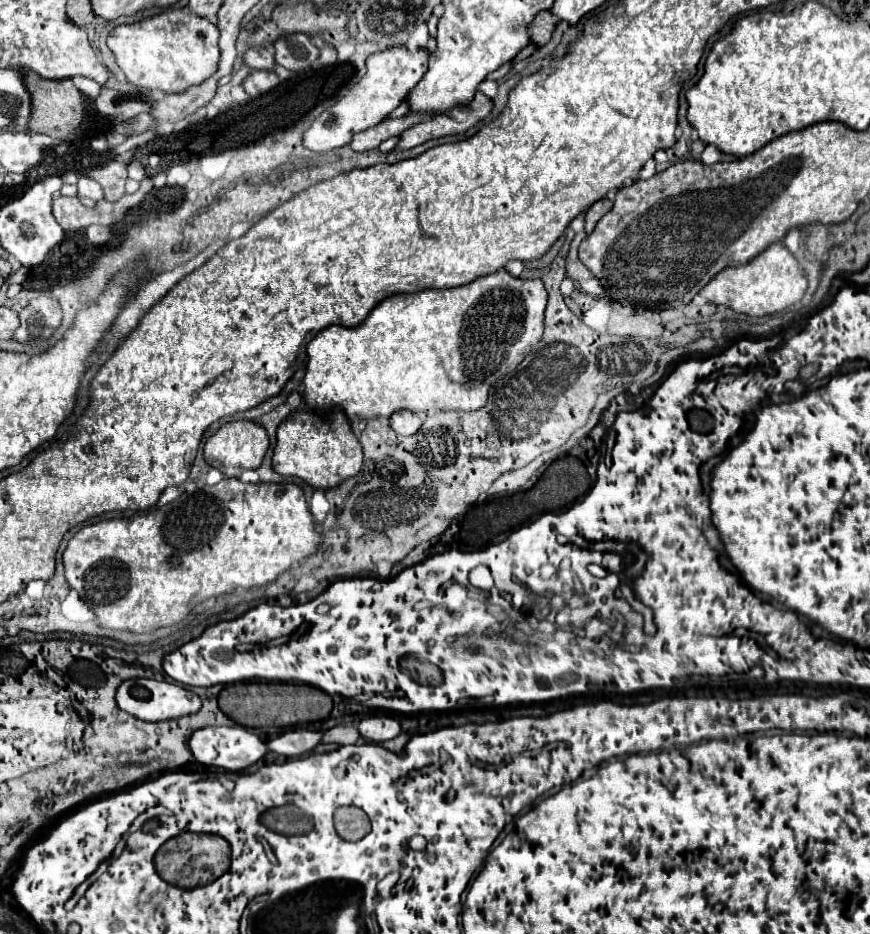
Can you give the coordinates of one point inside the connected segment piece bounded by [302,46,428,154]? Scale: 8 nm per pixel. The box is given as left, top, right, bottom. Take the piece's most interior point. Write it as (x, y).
(391, 75)

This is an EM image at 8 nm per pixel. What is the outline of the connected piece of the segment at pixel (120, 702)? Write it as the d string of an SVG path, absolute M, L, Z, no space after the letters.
M134 678L134 680L126 680L118 686L116 706L120 710L140 718L140 720L160 722L160 720L170 720L170 718L180 718L180 716L186 716L186 714L194 714L194 712L200 710L202 702L192 690L186 690L178 684L158 682L158 680L148 680L148 678Z

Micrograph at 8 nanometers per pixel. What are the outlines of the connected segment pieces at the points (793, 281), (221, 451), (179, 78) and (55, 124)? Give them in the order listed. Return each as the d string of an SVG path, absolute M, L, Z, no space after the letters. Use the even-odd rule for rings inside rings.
M776 242L760 252L760 256L746 262L746 266L728 266L726 270L722 270L722 274L716 274L700 290L700 296L712 304L724 304L748 316L764 316L796 304L804 296L806 286L808 282L796 258L786 250L782 242Z
M234 420L234 422L226 422L218 428L218 432L214 432L206 444L204 444L204 460L218 468L224 476L232 478L232 476L240 476L244 470L248 468L258 468L262 464L262 458L268 450L268 434L264 430L262 424L252 422L252 420Z
M180 8L116 26L108 36L108 48L114 52L116 64L120 66L113 68L113 71L120 71L120 79L128 78L128 82L144 90L162 90L170 94L202 84L216 72L220 58L216 24Z
M18 68L18 72L24 76L26 90L30 92L30 98L32 98L32 114L30 114L28 128L38 134L42 132L58 142L66 142L66 138L72 138L72 134L84 120L82 92L72 84L72 80L44 80L26 68Z

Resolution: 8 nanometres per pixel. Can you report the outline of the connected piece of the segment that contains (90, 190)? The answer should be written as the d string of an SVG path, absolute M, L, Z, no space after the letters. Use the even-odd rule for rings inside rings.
M80 176L78 178L78 194L80 196L86 196L86 198L92 198L92 200L102 200L102 188L98 182L86 178L86 176Z

